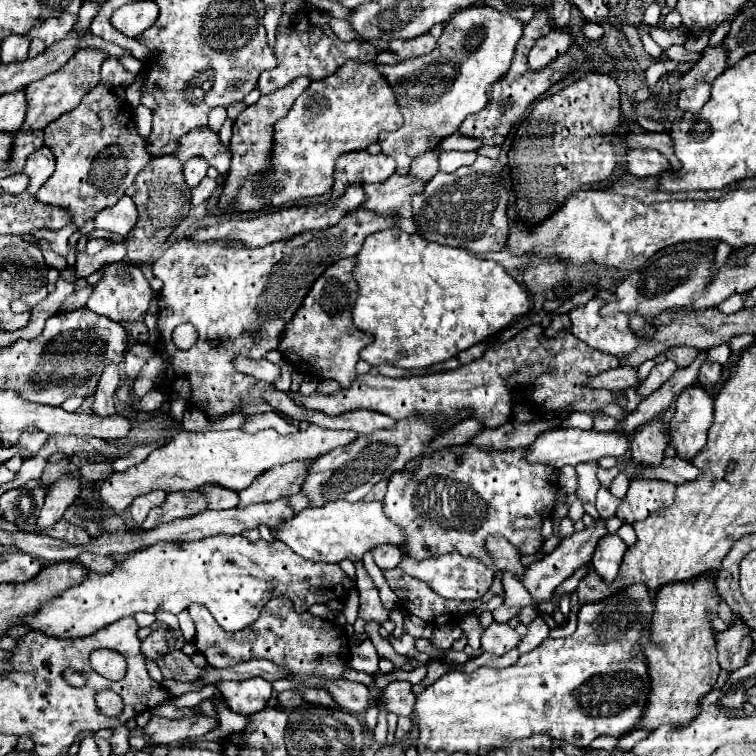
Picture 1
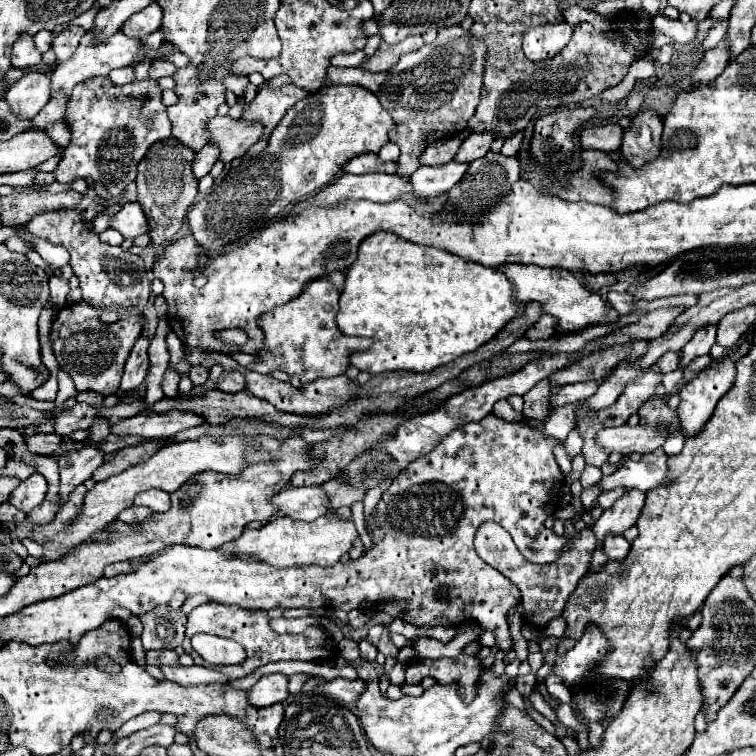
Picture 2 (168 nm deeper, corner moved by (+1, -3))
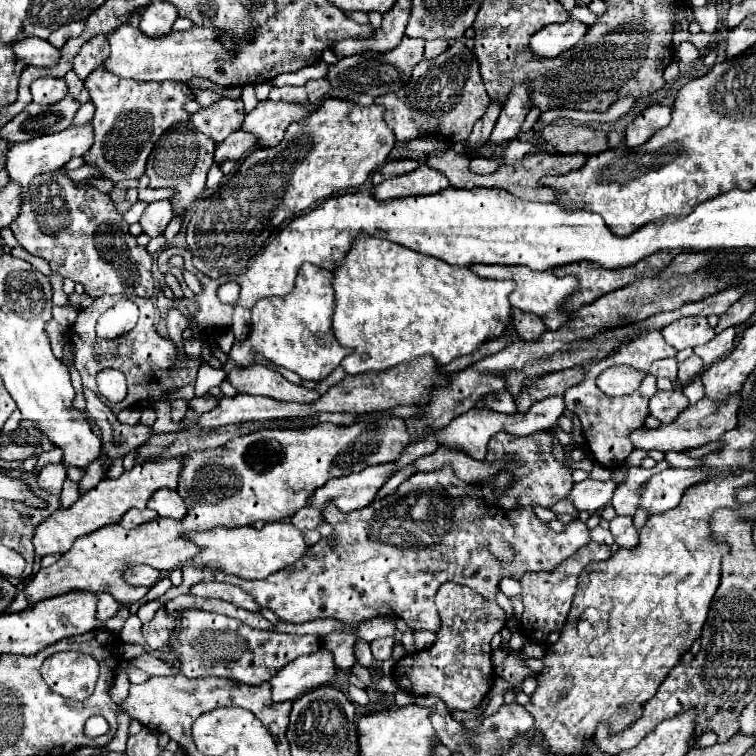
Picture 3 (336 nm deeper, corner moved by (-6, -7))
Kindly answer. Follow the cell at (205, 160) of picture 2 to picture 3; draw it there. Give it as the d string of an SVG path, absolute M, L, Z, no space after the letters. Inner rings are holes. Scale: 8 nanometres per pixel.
M236 130L234 134L230 134L224 142L216 146L216 164L222 164L226 158L238 160L246 150L254 148L256 144L258 144L258 138L254 134Z

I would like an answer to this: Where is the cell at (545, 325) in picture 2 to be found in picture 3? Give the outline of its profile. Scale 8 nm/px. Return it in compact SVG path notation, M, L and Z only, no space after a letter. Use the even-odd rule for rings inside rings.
M512 310L512 328L522 340L538 340L542 332L546 332L546 324L540 316L534 316L530 312Z

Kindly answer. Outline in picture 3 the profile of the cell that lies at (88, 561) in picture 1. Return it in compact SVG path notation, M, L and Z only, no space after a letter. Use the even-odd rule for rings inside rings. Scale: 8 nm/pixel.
M132 566L124 574L126 582L130 582L134 586L148 586L148 588L152 588L160 580L160 576L162 574L150 566Z

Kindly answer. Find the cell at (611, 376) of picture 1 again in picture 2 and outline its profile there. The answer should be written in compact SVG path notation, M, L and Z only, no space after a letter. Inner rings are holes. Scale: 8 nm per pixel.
M589 380L589 382L577 382L577 384L567 384L559 390L559 394L551 396L551 408L557 408L557 406L563 406L563 404L571 404L571 402L579 402L579 400L585 400L589 396L593 396L599 388L599 382L595 380Z

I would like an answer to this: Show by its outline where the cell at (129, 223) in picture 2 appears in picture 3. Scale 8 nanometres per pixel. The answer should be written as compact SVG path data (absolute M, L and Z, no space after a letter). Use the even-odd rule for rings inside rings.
M160 200L160 202L152 202L146 208L140 224L142 224L144 232L150 238L156 238L156 236L160 236L166 230L166 226L168 226L168 222L172 218L174 218L174 210L172 210L170 200Z

